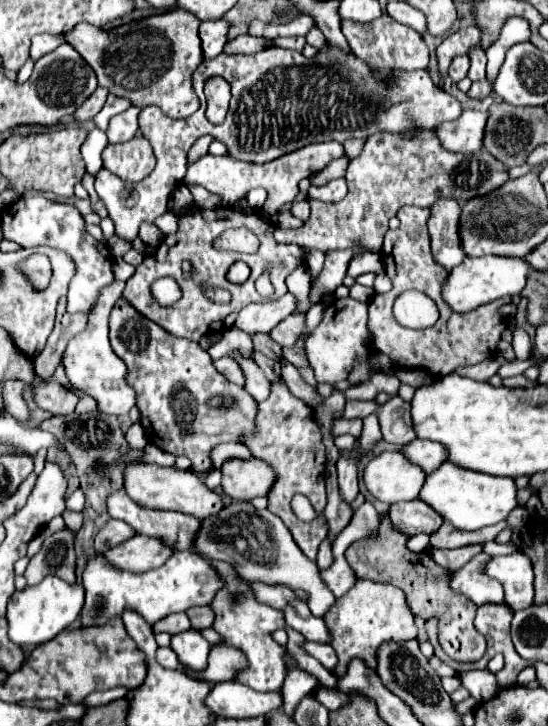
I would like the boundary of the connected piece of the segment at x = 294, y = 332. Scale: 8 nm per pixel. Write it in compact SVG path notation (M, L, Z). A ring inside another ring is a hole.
M290 315L284 319L284 323L278 323L272 331L270 337L280 345L280 347L292 347L304 329L304 315Z

